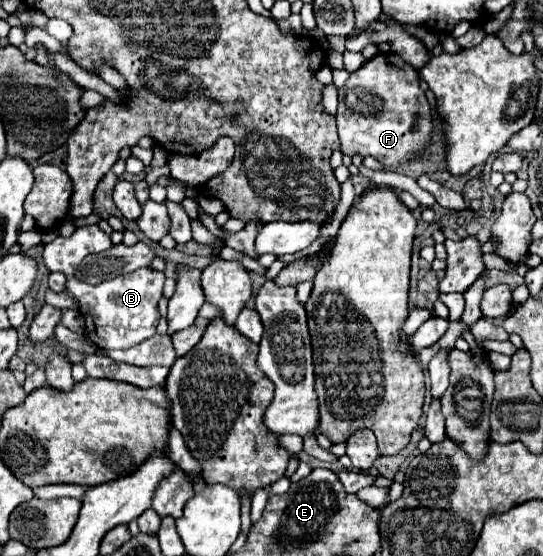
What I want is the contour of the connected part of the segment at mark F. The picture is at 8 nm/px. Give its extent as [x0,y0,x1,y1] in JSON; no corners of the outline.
[337,53,433,165]

